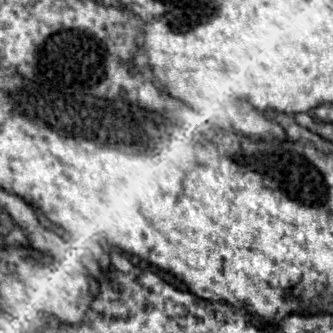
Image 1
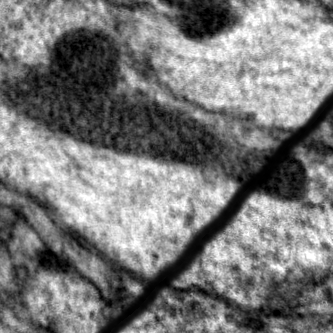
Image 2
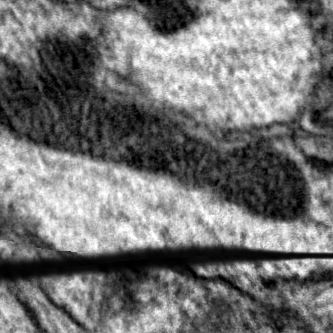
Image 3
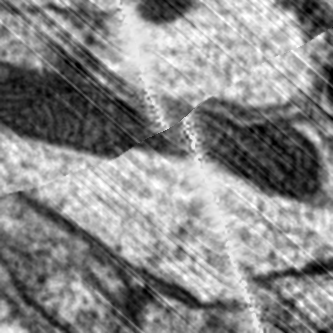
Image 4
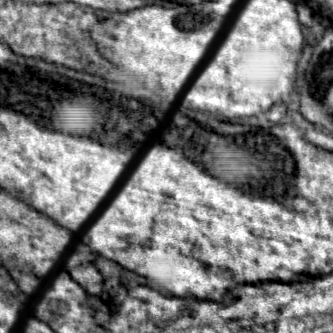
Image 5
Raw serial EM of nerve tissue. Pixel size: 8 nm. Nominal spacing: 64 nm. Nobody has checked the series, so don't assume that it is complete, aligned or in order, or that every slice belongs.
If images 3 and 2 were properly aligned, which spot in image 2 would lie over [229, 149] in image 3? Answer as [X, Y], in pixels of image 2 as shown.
[249, 148]

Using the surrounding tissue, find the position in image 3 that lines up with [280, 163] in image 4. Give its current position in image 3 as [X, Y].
[263, 184]

